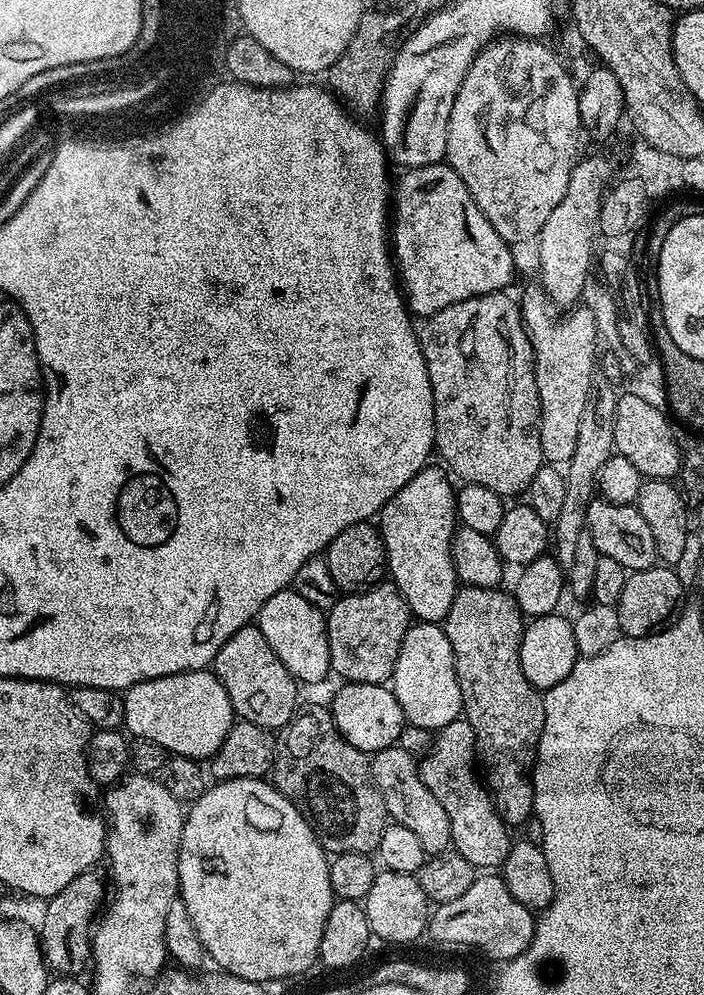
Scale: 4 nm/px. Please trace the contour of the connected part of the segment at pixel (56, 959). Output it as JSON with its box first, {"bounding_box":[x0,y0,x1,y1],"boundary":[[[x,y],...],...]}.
{"bounding_box":[38,870,106,974],"boundary":[[[89,870],[78,874],[74,882],[68,883],[63,890],[58,890],[58,894],[54,894],[43,905],[44,917],[38,923],[40,949],[53,973],[80,974],[89,963],[94,921],[106,904],[106,880],[98,873],[99,871]]]}

